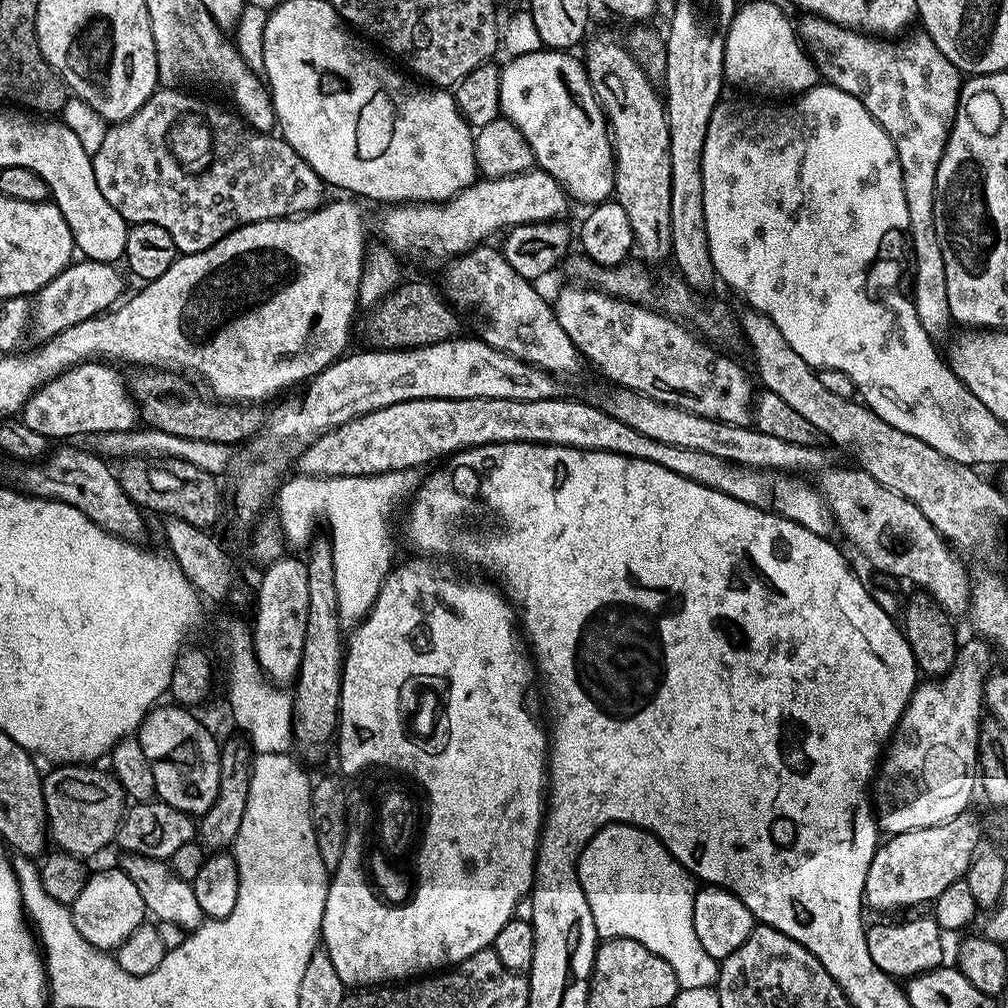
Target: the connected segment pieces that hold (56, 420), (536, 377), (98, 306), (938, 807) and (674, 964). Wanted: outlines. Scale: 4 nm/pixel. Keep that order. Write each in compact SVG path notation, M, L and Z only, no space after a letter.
M108 362L75 364L58 378L46 382L28 399L22 419L30 430L49 438L77 436L83 438L91 432L131 432L138 424L138 409L129 385Z
M453 338L443 340L430 346L421 348L401 348L399 350L367 350L368 352L352 352L335 360L330 366L326 366L317 376L307 381L304 393L300 400L288 400L273 410L272 416L267 417L266 432L268 437L264 444L272 448L275 444L281 444L291 454L303 452L307 444L313 444L323 432L329 432L331 428L342 426L362 414L370 414L374 410L382 410L386 406L394 406L398 402L410 402L411 400L429 400L430 398L446 398L457 400L458 398L506 398L507 400L554 400L561 395L560 384L551 372L544 372L541 368L535 368L533 364L526 363L509 354L490 346L485 340L473 338L473 340L460 340Z
M80 259L69 264L62 270L62 274L46 282L46 286L42 286L40 291L35 293L30 332L33 337L37 336L37 341L49 340L59 332L70 330L70 326L78 326L78 322L86 322L91 316L109 311L125 295L124 280L120 277L115 263Z
M972 636L957 649L955 664L939 680L919 683L912 692L907 710L881 759L874 777L874 811L878 824L885 833L895 834L922 830L950 822L969 811L968 803L978 792L978 753L980 751L980 726L984 716L984 683L993 667L991 643Z
M607 824L596 831L574 866L579 891L586 894L588 914L594 918L601 941L630 938L658 954L676 972L681 988L710 988L720 976L717 960L710 958L694 934L694 898L697 881L662 846L654 833L633 824Z

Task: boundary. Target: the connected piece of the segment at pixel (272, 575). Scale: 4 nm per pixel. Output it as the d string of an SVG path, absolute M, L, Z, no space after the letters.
M303 559L273 560L263 569L260 585L254 588L256 617L250 623L252 649L264 675L277 686L293 683L302 662L302 645L306 643L306 609L310 597L306 594L306 563Z

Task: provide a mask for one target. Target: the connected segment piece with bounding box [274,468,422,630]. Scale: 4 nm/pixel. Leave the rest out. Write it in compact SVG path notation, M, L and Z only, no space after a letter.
M407 468L406 470L394 470L393 472L383 472L377 476L306 476L303 474L295 474L288 481L279 485L278 491L274 496L274 504L276 500L276 512L278 517L278 523L280 525L280 531L284 534L284 539L289 545L301 544L301 546L307 545L309 541L313 539L314 533L312 531L316 528L316 523L320 519L324 519L328 523L327 535L332 542L332 557L334 558L334 583L338 590L338 618L340 619L340 627L345 630L351 630L360 623L361 620L367 616L369 610L374 606L374 602L378 598L378 590L382 590L382 582L388 577L388 573L392 571L394 567L394 559L392 560L392 532L388 529L388 519L392 516L392 511L396 507L403 505L405 501L411 497L412 493L416 491L420 486L422 479L421 473L414 468Z

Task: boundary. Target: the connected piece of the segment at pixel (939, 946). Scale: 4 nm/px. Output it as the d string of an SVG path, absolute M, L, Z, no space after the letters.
M916 916L913 920L902 921L901 924L876 924L865 931L864 951L877 973L893 978L911 978L924 972L932 972L945 963L945 933L941 929L940 921L928 916Z

